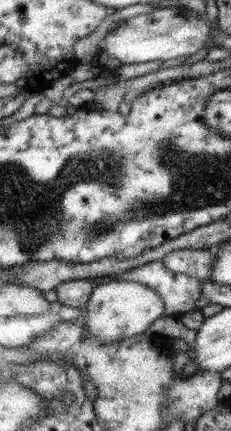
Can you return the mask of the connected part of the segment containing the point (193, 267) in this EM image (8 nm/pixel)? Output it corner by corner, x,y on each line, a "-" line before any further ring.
198,249
198,251
174,251
162,259
164,267
172,273
184,273
190,277
196,277
200,281
208,281
214,269
214,257
210,249

